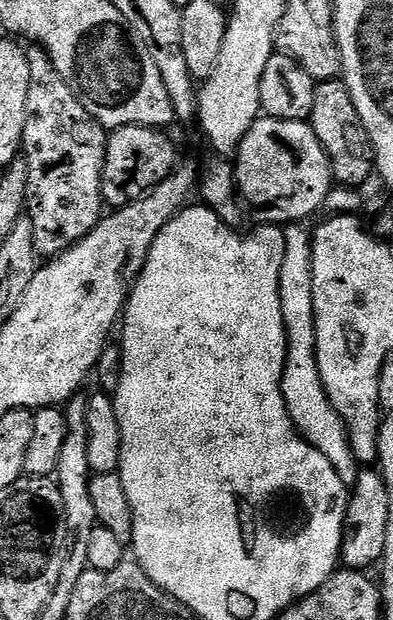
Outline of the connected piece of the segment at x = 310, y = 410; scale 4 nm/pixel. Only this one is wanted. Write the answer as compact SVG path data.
M292 223L286 226L287 242L285 243L285 259L279 276L279 294L281 295L281 311L283 322L287 328L287 362L283 368L283 398L285 407L289 411L289 419L296 429L303 434L303 438L321 451L329 463L333 463L333 471L341 475L348 487L355 484L361 466L356 461L351 450L351 440L347 437L347 428L343 426L343 419L337 415L331 406L329 395L321 383L321 371L317 367L317 335L315 334L315 312L313 311L313 271L311 270L311 239L312 234L303 230L304 226Z

